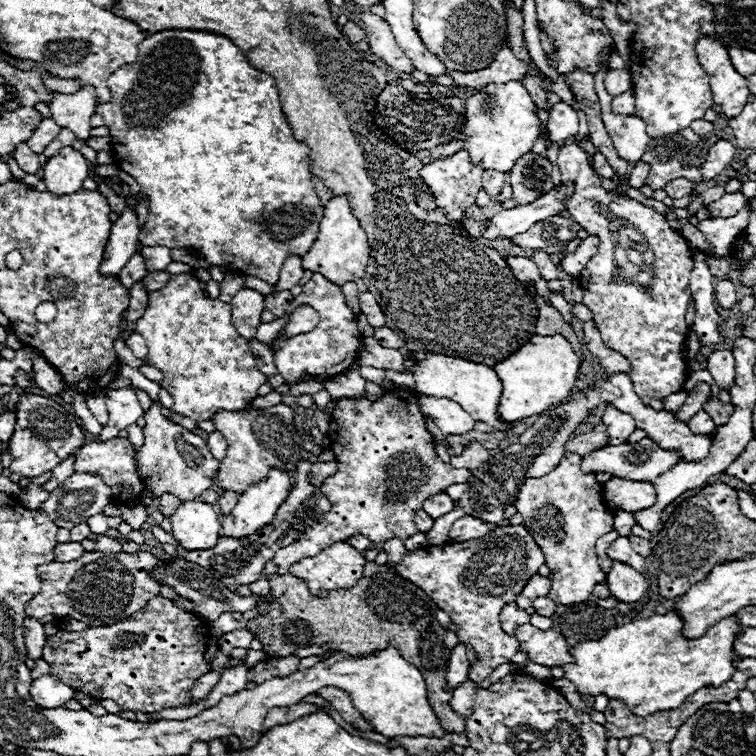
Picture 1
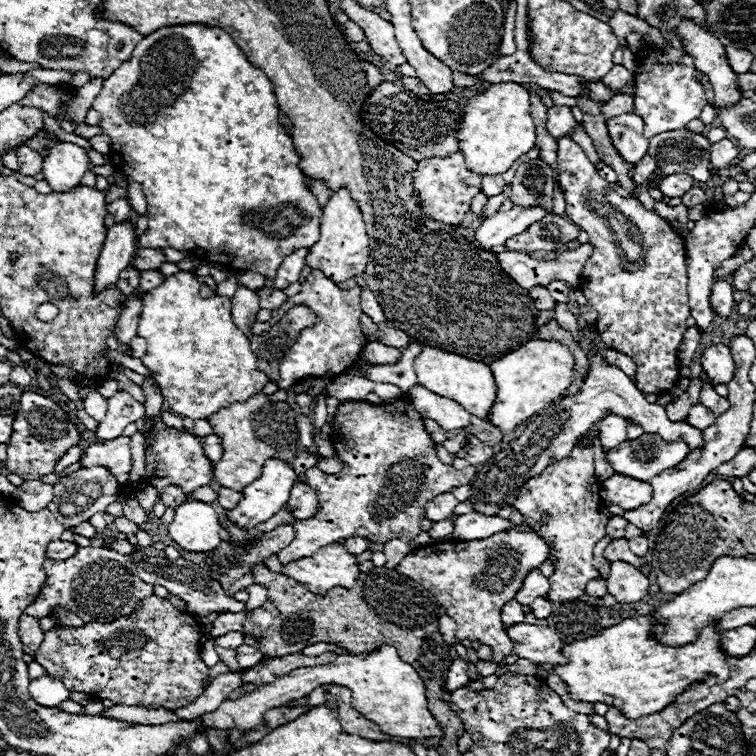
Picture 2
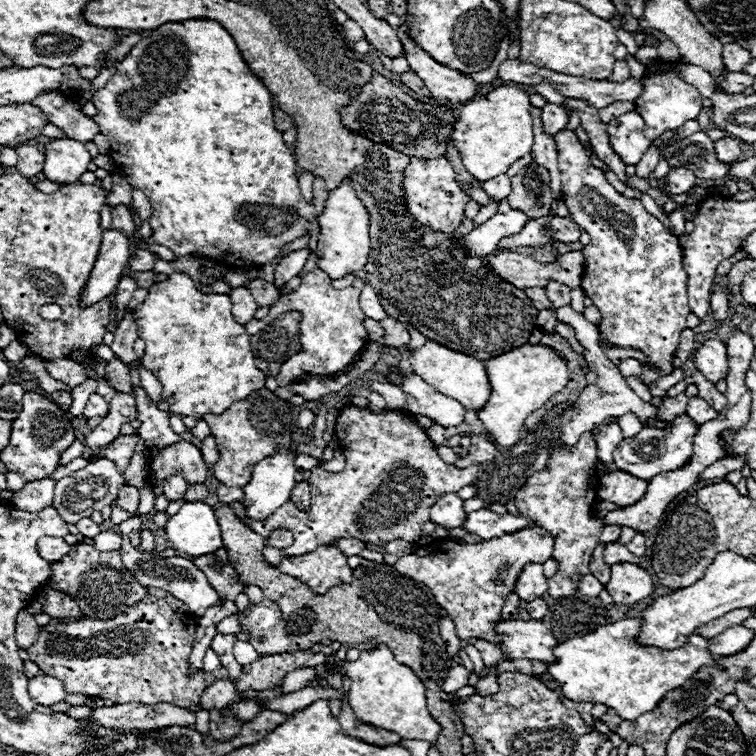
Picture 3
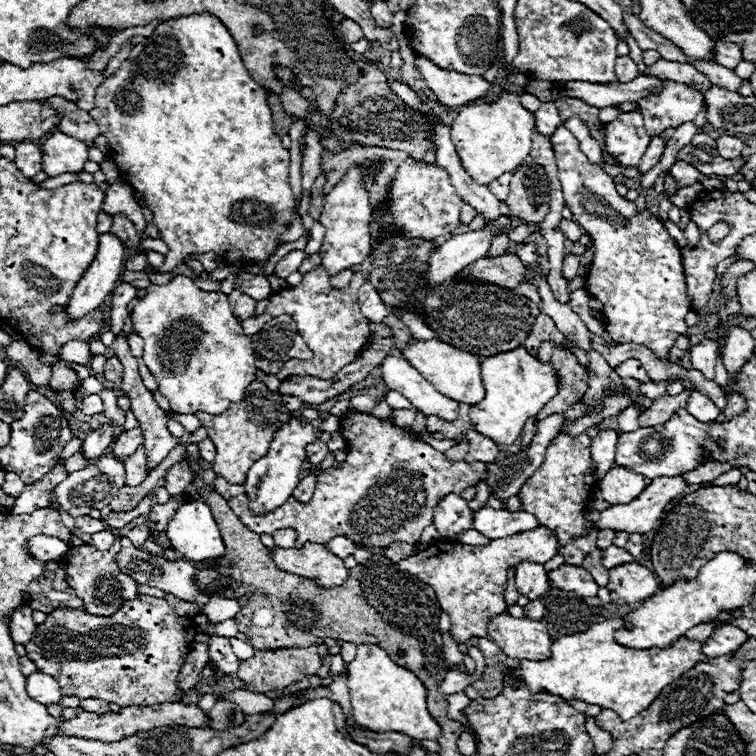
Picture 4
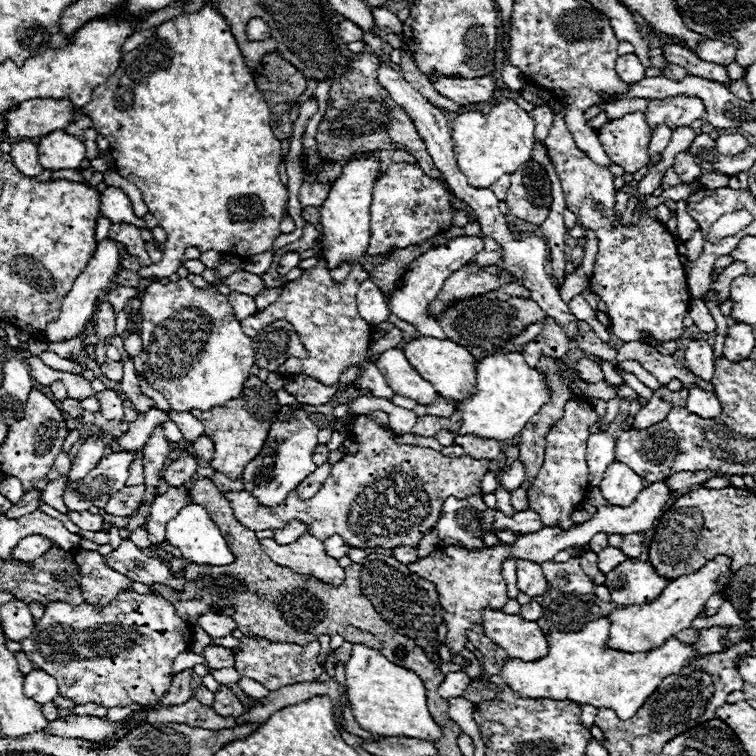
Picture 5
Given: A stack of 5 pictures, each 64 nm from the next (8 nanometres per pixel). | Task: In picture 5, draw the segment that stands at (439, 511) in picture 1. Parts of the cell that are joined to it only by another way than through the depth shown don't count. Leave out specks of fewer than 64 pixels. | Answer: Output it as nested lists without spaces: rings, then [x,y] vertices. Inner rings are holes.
[[[448,496],[442,504],[442,516],[438,518],[436,532],[442,544],[454,544],[464,548],[484,548],[484,542],[478,538],[480,516],[466,500]]]

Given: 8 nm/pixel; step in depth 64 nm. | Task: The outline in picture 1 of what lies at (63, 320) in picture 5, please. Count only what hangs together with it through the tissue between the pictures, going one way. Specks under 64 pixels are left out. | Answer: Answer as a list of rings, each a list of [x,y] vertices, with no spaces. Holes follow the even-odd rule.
[[[126,208],[120,214],[120,218],[112,224],[110,240],[108,240],[108,250],[104,252],[106,256],[104,256],[104,262],[100,266],[102,274],[116,276],[128,264],[128,260],[140,248],[138,234],[140,234],[138,216],[136,216],[136,212],[132,208]]]

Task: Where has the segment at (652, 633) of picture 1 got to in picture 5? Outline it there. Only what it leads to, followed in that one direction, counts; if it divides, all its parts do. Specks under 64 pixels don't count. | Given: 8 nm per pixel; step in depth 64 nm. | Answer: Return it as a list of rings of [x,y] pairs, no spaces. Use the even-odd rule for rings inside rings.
[[[598,618],[588,622],[580,632],[548,634],[548,656],[534,662],[512,658],[504,664],[502,674],[494,676],[492,682],[498,688],[510,686],[514,692],[524,694],[526,698],[572,700],[578,704],[592,704],[596,708],[610,708],[620,720],[632,718],[658,690],[666,676],[678,674],[698,654],[692,644],[684,644],[676,638],[670,638],[664,646],[648,652],[632,654],[614,650],[608,646],[608,622],[608,618]]]

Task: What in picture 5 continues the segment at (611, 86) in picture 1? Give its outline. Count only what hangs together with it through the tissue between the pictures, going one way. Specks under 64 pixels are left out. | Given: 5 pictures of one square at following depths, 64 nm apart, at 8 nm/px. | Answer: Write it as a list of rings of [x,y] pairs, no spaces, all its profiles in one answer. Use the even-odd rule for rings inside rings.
[[[624,54],[616,60],[616,72],[624,82],[632,84],[644,76],[644,66],[640,64],[636,54]]]

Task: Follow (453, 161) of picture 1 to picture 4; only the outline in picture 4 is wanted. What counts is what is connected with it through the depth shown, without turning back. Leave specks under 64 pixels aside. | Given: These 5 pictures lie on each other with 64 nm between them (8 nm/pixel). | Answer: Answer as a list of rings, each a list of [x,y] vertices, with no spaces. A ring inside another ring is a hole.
[[[408,158],[408,162],[404,162],[404,166],[400,166],[400,170],[396,174],[396,182],[392,182],[390,198],[392,198],[390,212],[372,214],[372,222],[370,222],[372,242],[378,240],[376,234],[380,230],[386,230],[392,224],[394,224],[394,228],[406,230],[416,238],[418,236],[422,236],[422,238],[450,236],[454,232],[454,228],[460,224],[460,210],[464,206],[464,200],[456,194],[452,182],[448,178],[448,172],[442,166],[438,166],[436,162],[424,164],[424,162],[418,162],[416,158]]]

